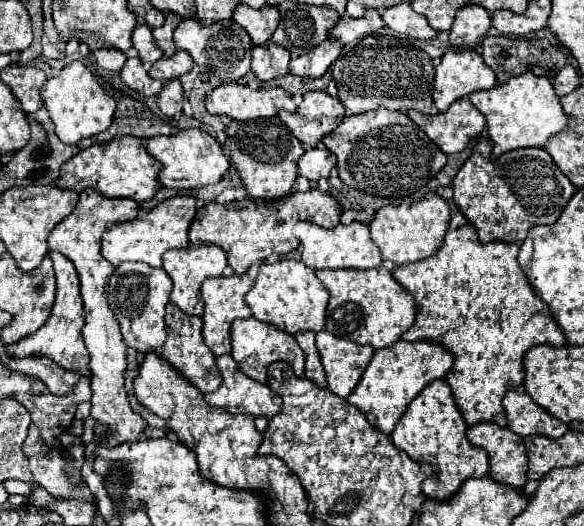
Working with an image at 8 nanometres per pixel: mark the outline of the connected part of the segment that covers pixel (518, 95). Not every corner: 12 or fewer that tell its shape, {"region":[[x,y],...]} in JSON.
{"region":[[513,76],[469,100],[493,160],[567,126],[547,78]]}

